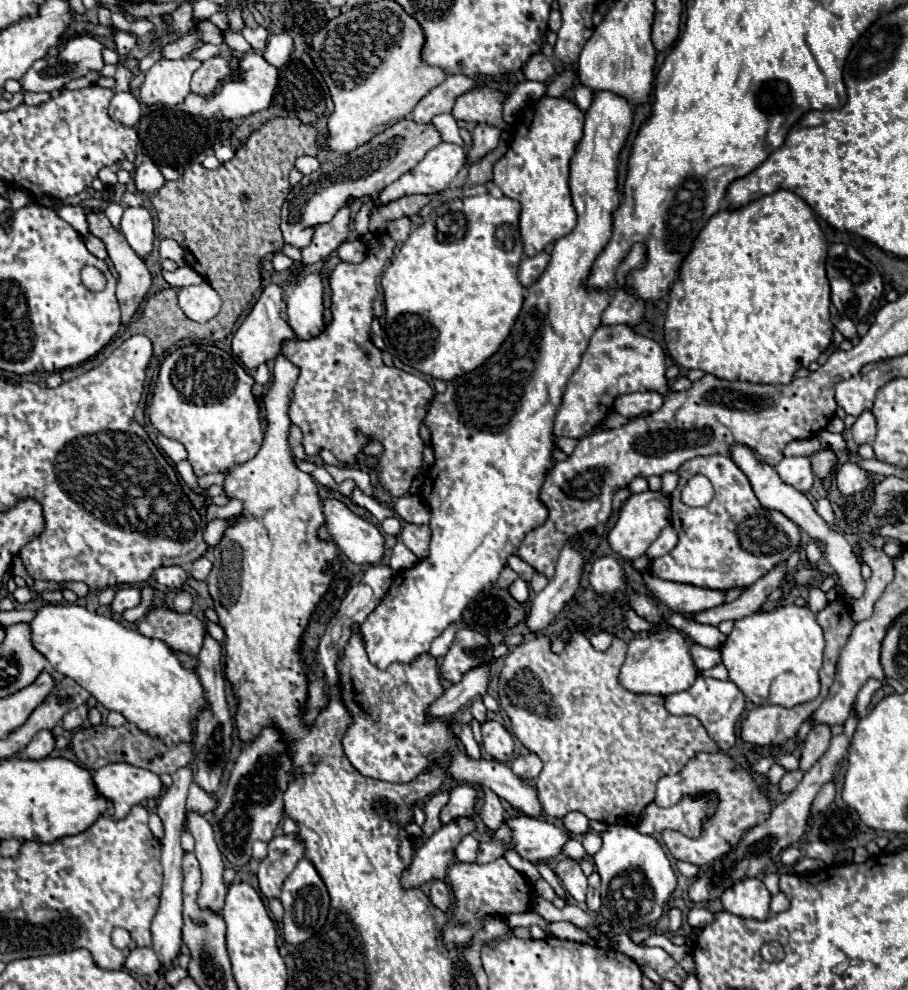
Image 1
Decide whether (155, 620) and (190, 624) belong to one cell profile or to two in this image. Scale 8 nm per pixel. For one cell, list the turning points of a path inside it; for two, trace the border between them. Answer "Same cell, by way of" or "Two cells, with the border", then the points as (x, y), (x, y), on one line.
Same cell, by way of (173, 619)

